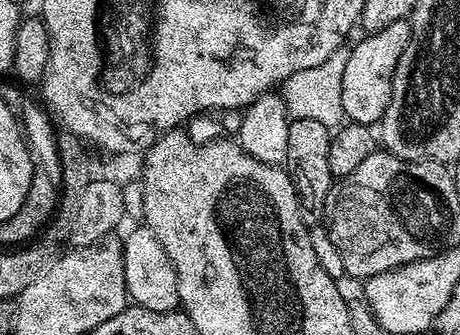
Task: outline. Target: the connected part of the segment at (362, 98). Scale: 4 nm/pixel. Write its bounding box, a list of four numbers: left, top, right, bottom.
[343,20,411,125]

